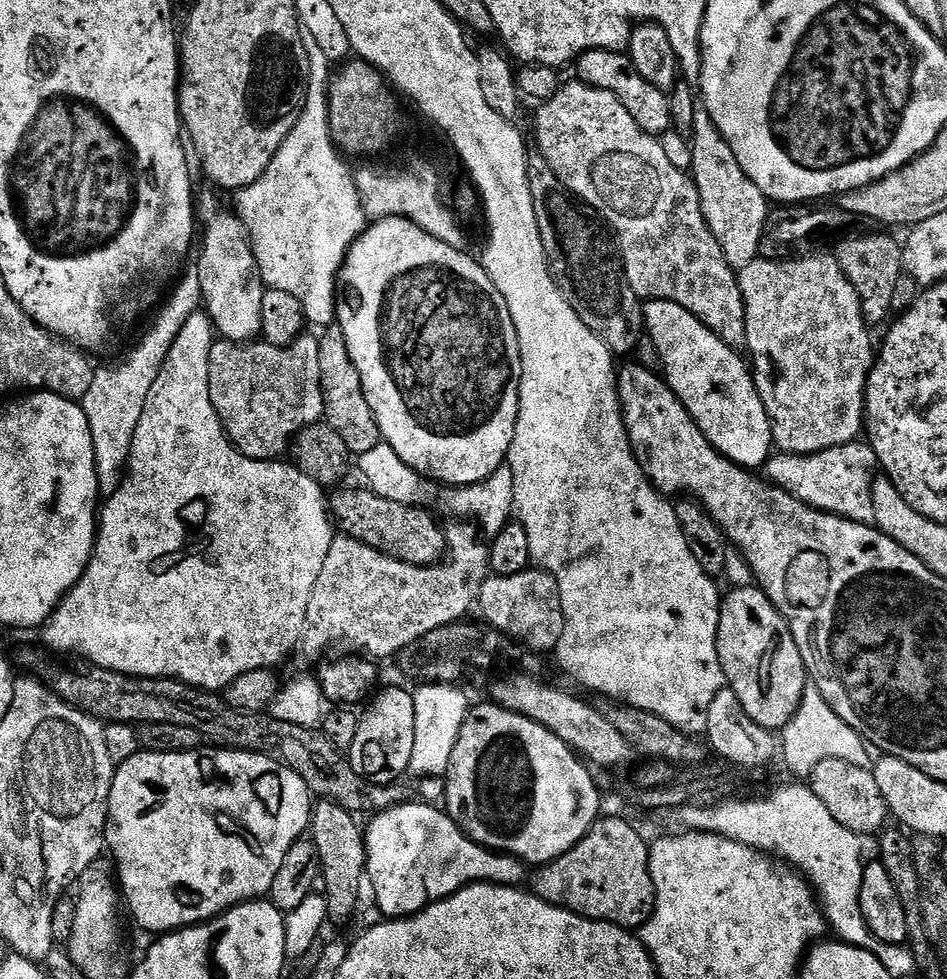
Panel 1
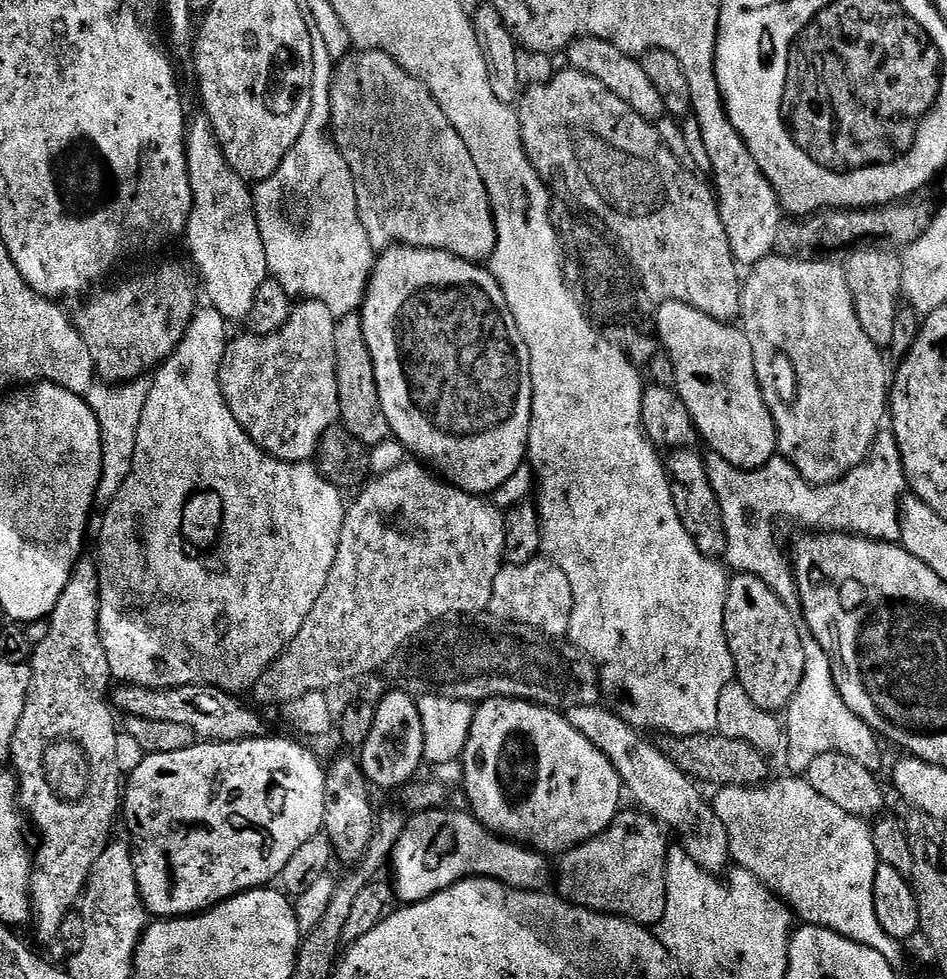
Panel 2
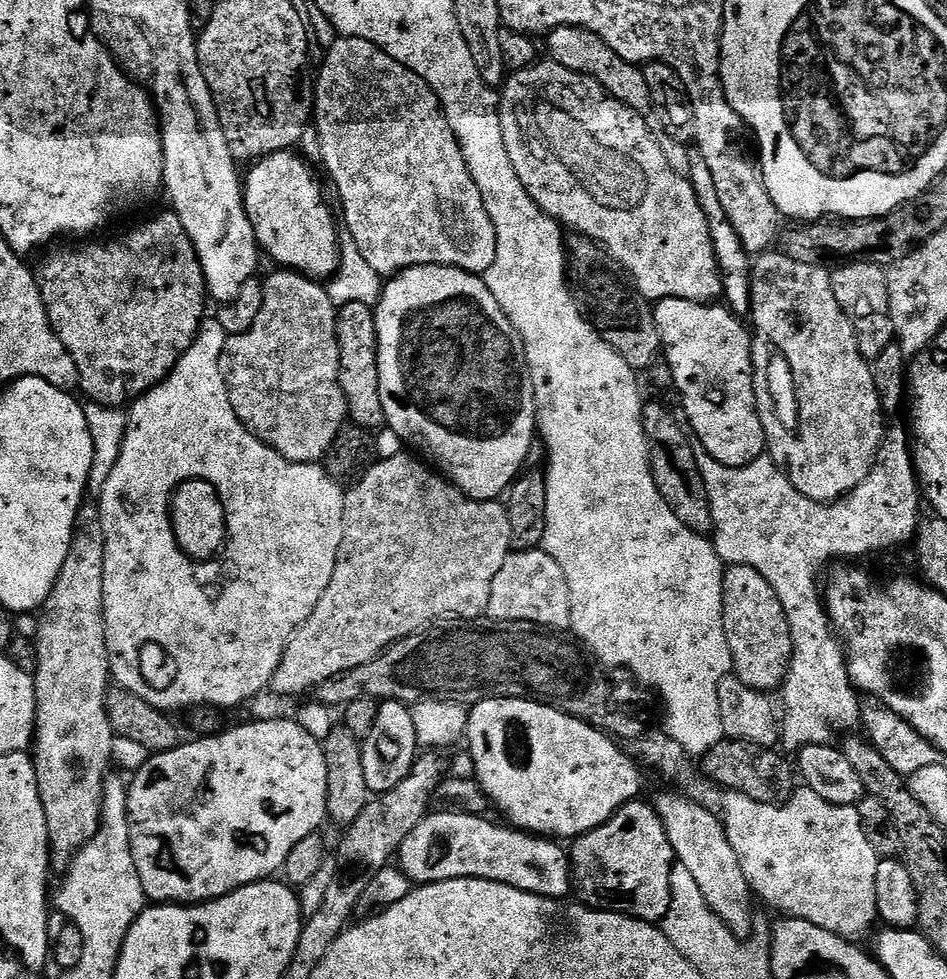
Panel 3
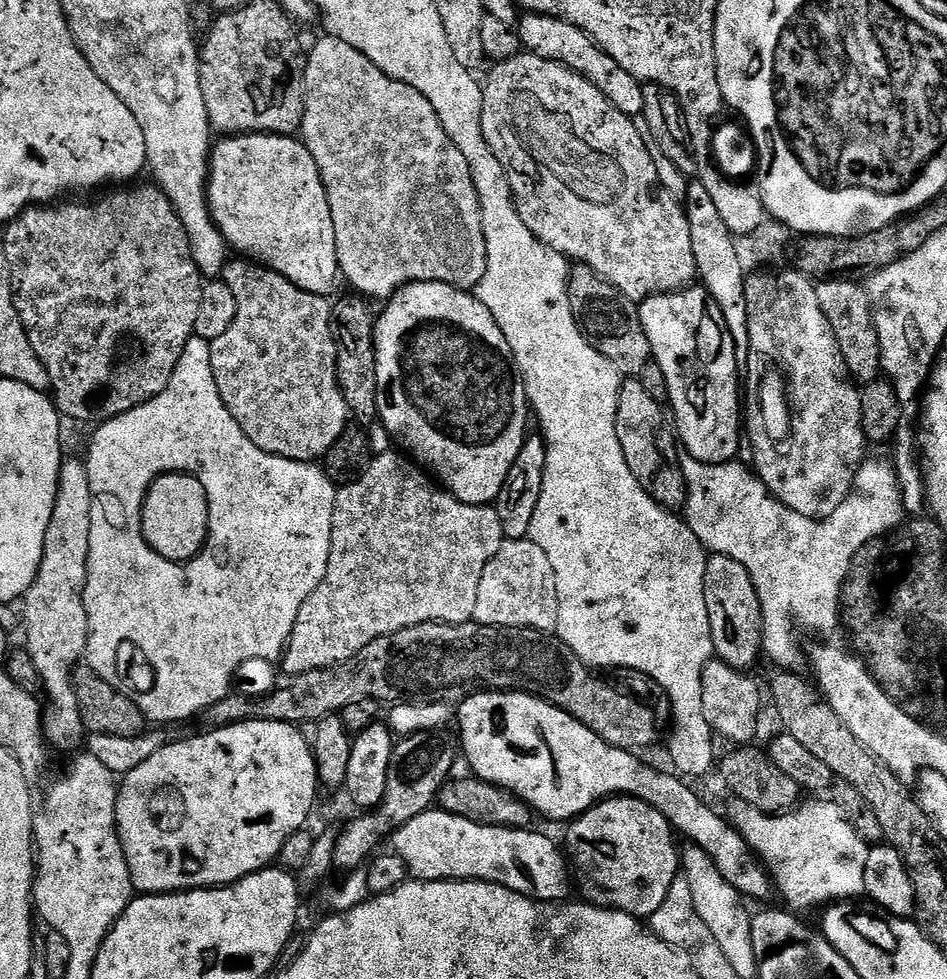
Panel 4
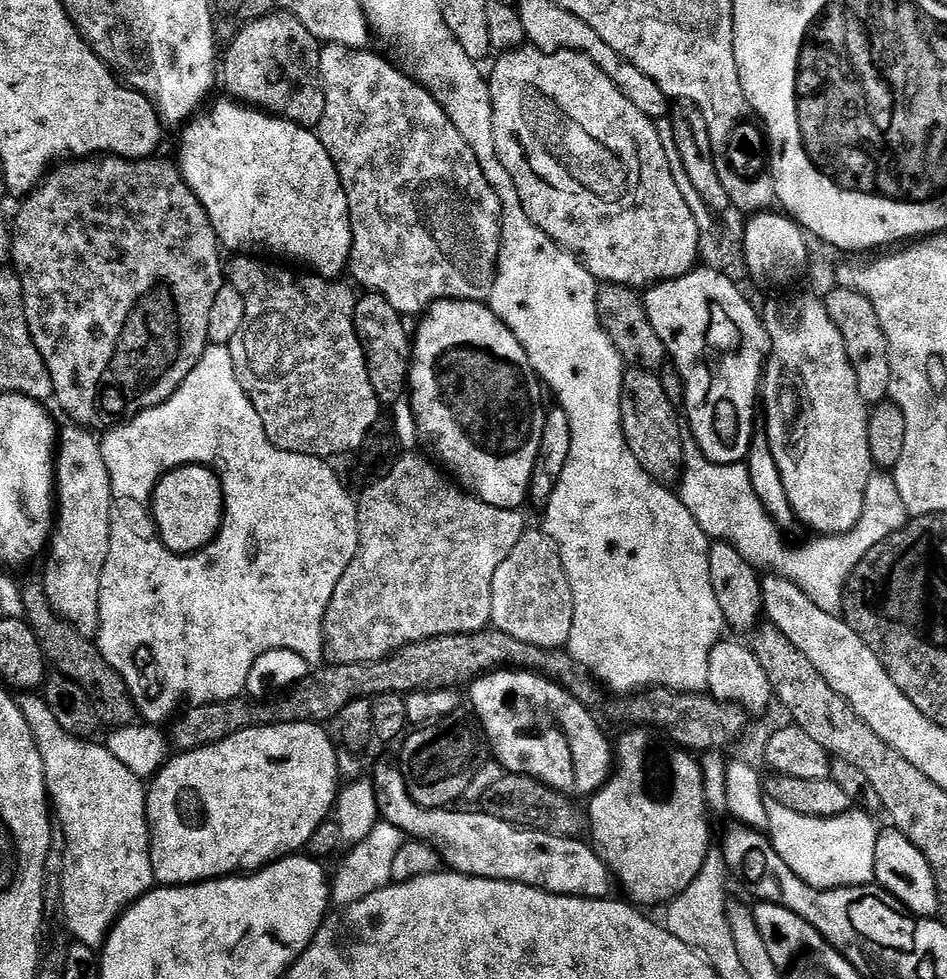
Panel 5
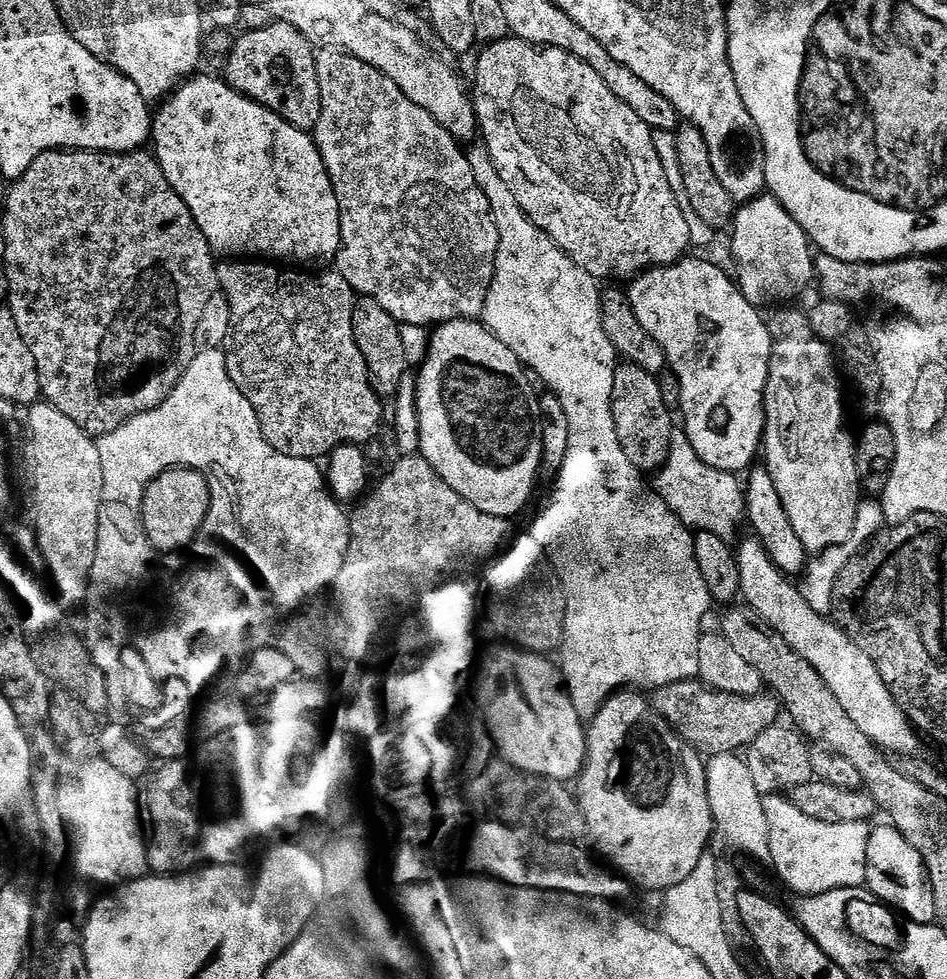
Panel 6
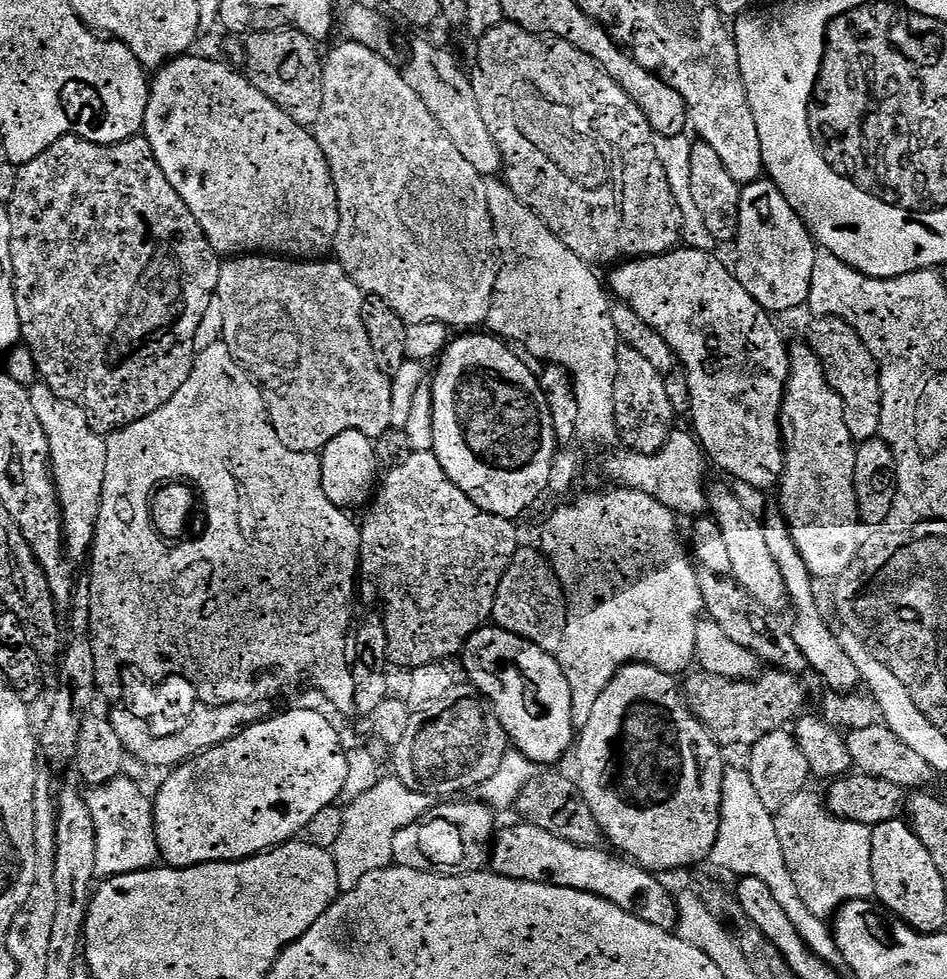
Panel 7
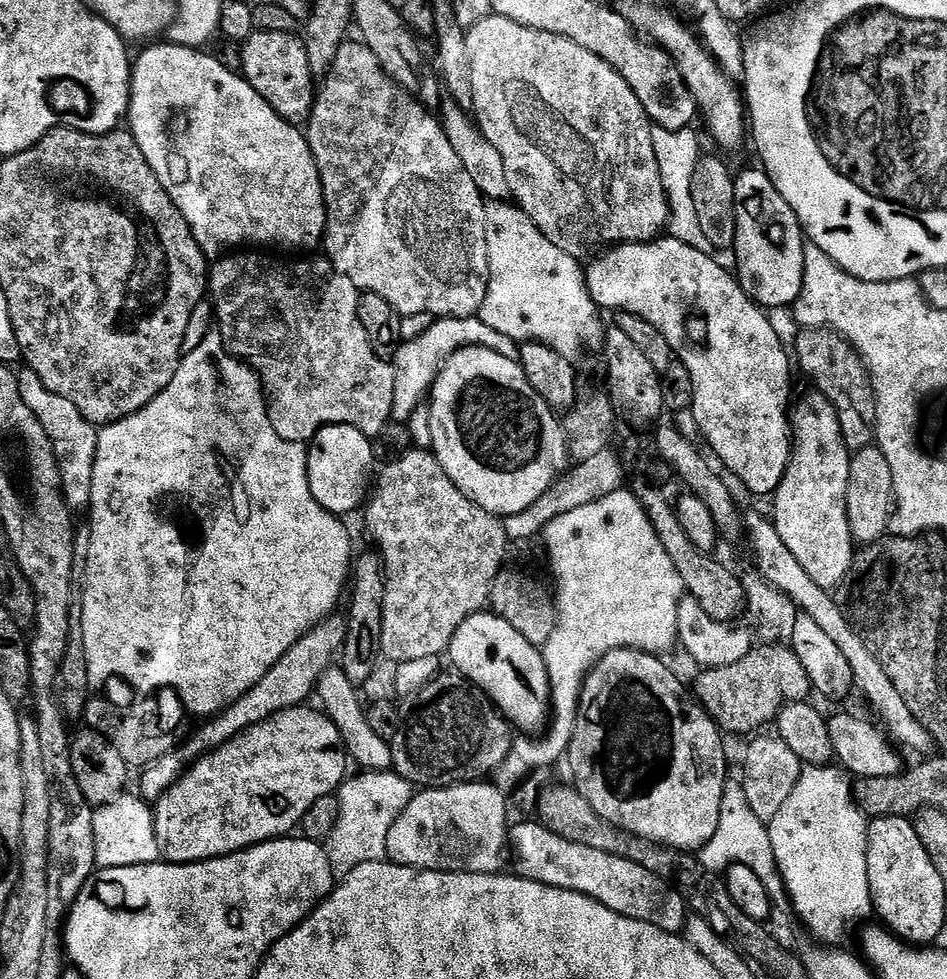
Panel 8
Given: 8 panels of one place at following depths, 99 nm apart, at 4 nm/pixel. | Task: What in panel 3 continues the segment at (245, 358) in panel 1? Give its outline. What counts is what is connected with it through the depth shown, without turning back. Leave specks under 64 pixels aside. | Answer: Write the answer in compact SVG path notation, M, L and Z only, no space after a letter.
M276 270L269 280L263 281L261 310L249 329L242 333L242 340L256 340L256 348L262 348L264 356L250 364L250 384L236 380L234 392L226 392L234 414L252 435L279 456L299 464L323 461L328 447L345 427L348 416L348 403L340 388L340 347L336 337L338 308L329 289L320 284L323 283L291 270Z

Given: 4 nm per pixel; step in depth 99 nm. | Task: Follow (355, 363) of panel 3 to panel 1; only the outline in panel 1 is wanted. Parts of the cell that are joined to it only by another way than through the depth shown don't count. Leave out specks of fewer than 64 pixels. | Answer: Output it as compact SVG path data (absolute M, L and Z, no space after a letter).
M336 330L322 336L320 351L323 353L320 357L320 365L324 386L324 420L342 437L342 442L346 442L349 453L359 457L366 454L366 450L374 450L374 446L382 443L382 437L380 427L376 425L376 416L364 397L364 387L358 370L348 357L343 331Z

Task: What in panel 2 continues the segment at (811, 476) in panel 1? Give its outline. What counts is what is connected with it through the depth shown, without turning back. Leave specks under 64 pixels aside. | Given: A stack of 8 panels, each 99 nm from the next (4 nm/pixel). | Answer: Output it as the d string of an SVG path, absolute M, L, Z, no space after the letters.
M881 430L876 433L876 440L868 449L868 455L860 464L855 464L850 471L829 484L811 484L806 482L789 460L774 458L761 468L745 470L736 468L719 456L709 451L703 457L709 484L713 488L721 506L722 522L726 534L726 564L729 569L746 576L757 576L778 594L778 598L793 610L800 608L800 595L796 589L796 573L786 552L780 549L780 540L776 537L776 520L793 520L801 524L804 530L818 532L847 532L850 536L866 536L869 540L887 540L896 542L900 539L900 497L905 495L906 481L900 451L891 431Z

